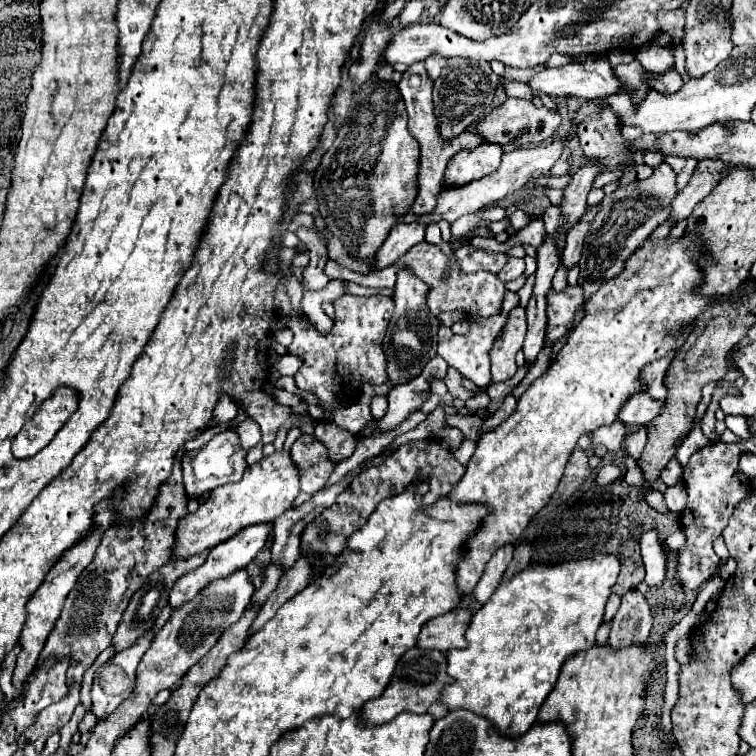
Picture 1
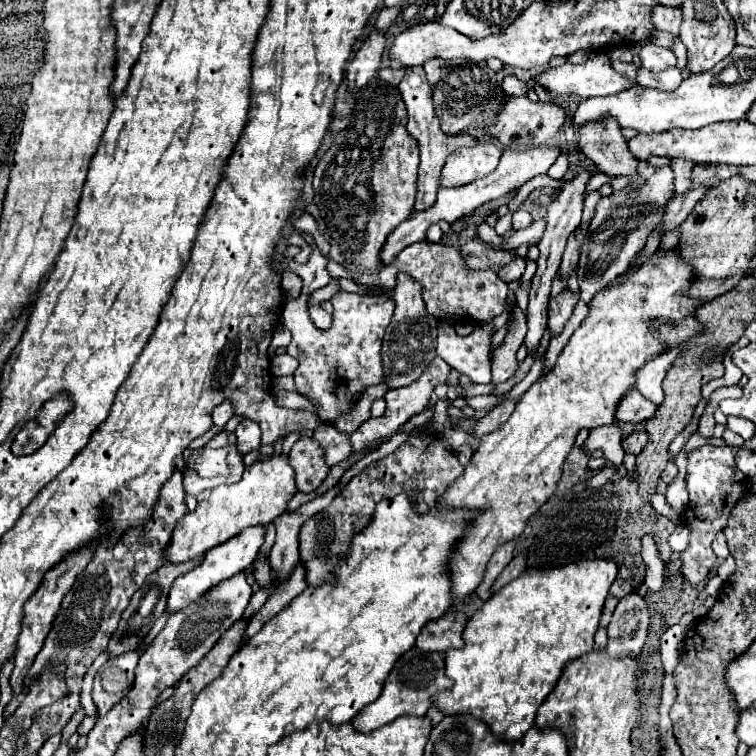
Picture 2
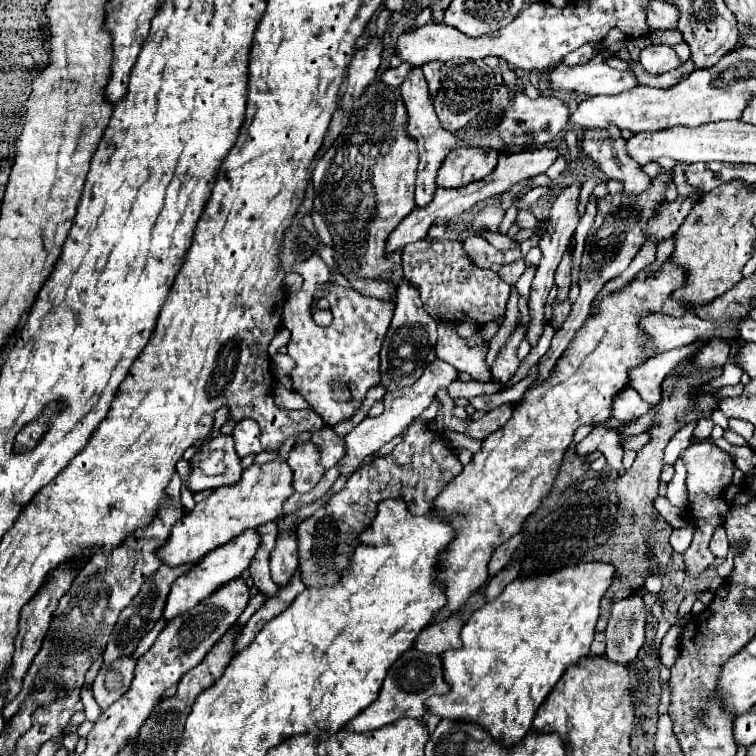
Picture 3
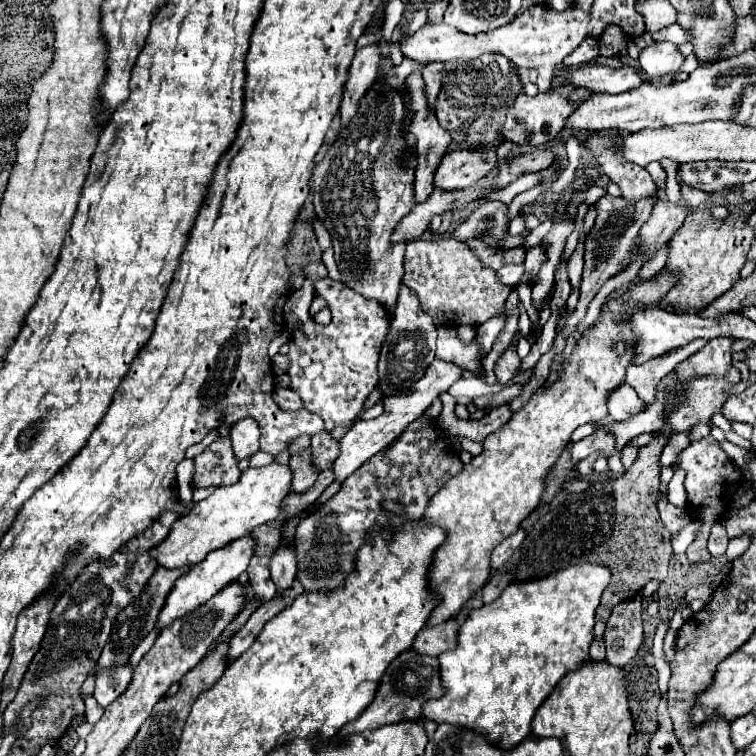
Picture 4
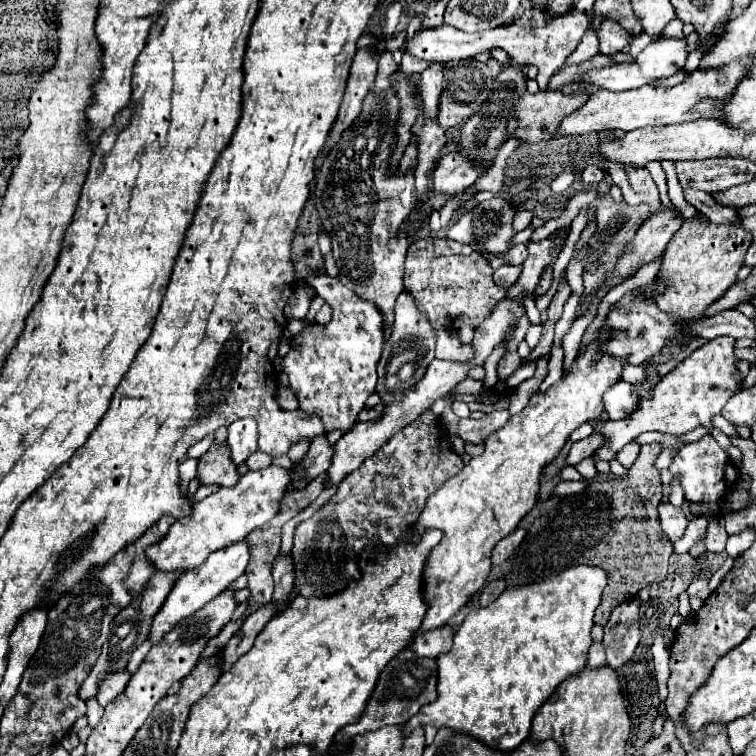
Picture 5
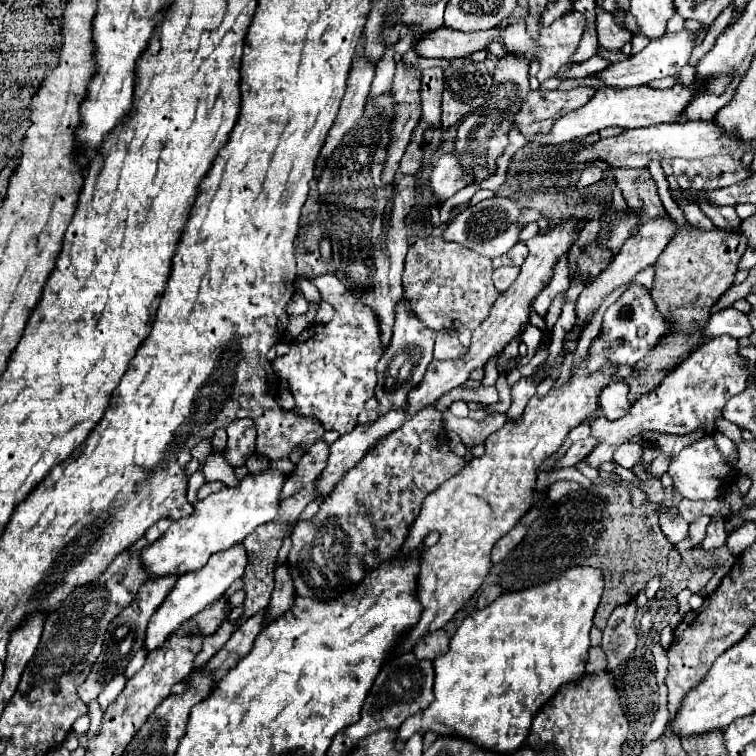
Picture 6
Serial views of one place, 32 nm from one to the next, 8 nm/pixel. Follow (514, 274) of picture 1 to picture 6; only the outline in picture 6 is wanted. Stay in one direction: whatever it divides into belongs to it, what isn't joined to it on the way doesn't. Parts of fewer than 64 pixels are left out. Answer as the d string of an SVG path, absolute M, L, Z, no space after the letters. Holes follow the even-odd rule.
M502 266L502 268L494 270L492 280L494 280L496 288L498 288L500 292L504 292L504 290L516 280L516 274L520 274L520 268L518 268L518 266Z

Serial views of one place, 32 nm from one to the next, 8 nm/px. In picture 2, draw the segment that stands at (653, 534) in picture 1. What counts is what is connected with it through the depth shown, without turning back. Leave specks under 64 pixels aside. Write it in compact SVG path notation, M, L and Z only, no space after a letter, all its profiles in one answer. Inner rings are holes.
M646 534L642 538L642 558L646 564L644 584L650 590L660 590L664 584L664 560L660 558L660 552L658 552L658 546L656 546L652 534Z

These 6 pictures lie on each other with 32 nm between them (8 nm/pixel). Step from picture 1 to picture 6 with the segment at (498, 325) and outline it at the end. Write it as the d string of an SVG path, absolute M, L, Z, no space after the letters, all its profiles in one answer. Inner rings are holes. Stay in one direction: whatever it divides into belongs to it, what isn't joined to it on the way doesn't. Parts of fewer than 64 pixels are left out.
M440 330L436 338L436 348L434 348L434 358L438 360L452 360L452 358L464 358L468 352L466 346L458 342L458 334L452 330Z

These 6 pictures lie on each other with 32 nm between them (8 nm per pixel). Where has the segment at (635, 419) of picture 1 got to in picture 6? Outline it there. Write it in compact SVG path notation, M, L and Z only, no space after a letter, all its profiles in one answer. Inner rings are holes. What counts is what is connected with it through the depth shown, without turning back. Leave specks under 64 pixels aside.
M618 380L616 384L608 386L604 390L604 394L600 396L600 410L608 420L618 420L622 416L628 414L628 410L632 408L630 398L628 398L628 384L624 380Z

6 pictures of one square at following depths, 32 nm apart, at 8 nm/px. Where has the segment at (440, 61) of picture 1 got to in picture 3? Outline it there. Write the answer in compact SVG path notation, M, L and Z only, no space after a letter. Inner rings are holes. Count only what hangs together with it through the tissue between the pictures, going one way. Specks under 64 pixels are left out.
M432 60L432 62L426 62L426 64L422 66L424 76L426 76L426 82L428 82L430 90L432 90L432 96L436 94L438 86L440 86L440 78L442 78L442 66L444 66L444 62L440 62L440 60Z

